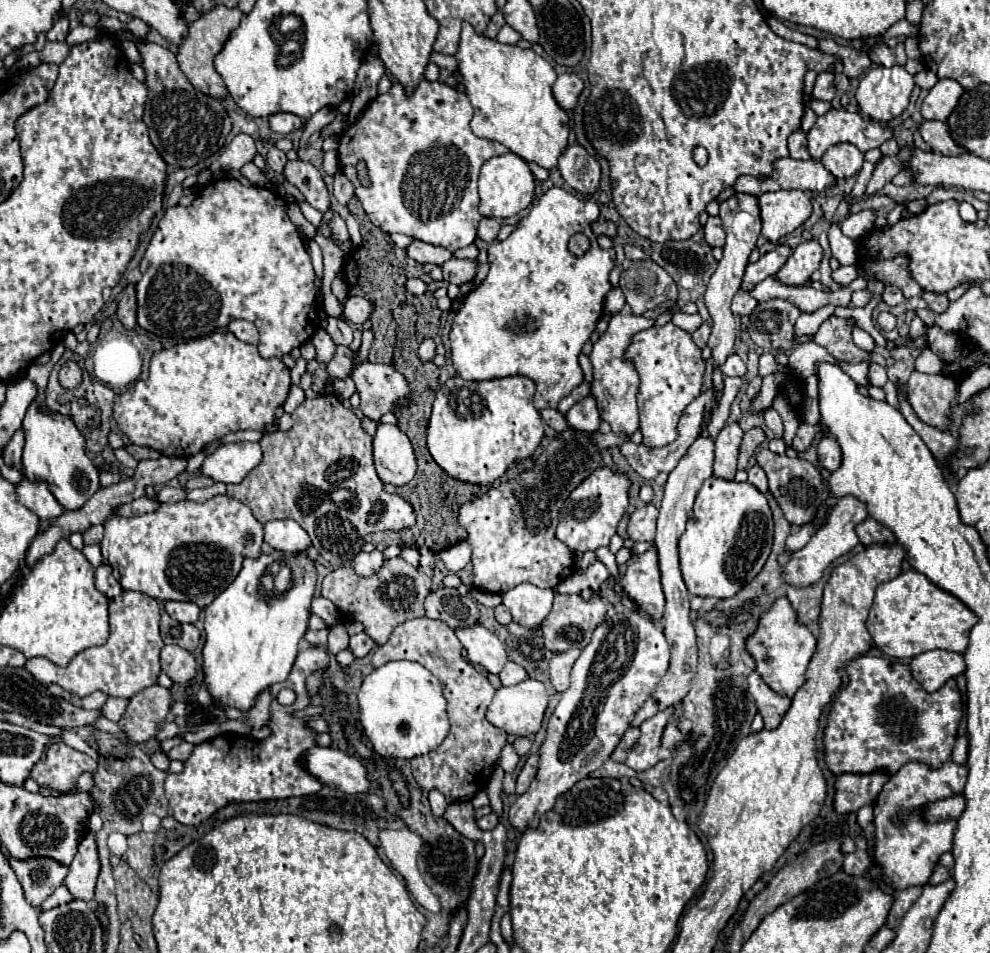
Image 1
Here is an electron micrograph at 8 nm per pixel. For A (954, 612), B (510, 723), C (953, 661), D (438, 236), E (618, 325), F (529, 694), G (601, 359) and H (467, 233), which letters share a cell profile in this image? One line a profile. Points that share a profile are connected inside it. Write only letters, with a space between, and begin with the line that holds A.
A
B F
C
D H
E G

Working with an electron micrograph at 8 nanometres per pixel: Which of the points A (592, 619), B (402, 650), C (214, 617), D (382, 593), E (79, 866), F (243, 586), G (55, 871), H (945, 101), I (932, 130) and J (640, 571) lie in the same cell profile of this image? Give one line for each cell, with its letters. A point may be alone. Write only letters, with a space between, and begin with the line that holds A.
A
B
C F
D
E
G
H
I
J

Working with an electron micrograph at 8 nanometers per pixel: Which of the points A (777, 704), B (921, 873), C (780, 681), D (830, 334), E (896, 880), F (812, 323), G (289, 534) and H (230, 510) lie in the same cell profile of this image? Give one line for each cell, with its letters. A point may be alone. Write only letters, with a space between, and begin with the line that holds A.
A
B E
C
D
F
G
H

